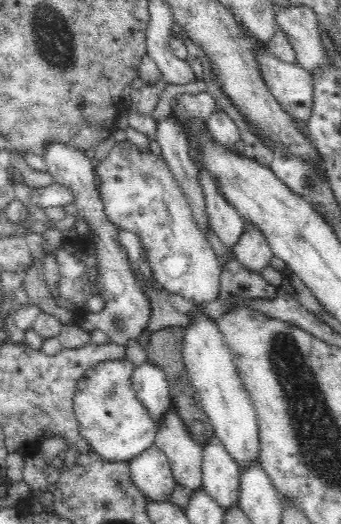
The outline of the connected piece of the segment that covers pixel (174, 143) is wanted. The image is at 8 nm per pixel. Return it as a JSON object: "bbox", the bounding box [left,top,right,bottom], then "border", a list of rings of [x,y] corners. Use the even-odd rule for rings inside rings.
{"bbox":[154,115,209,230],"border":[[[172,115],[154,119],[154,122],[156,122],[155,140],[160,146],[161,155],[183,189],[195,222],[204,230],[209,226],[208,214],[204,207],[204,192],[196,180],[198,165],[188,156],[187,141],[182,128]]]}

